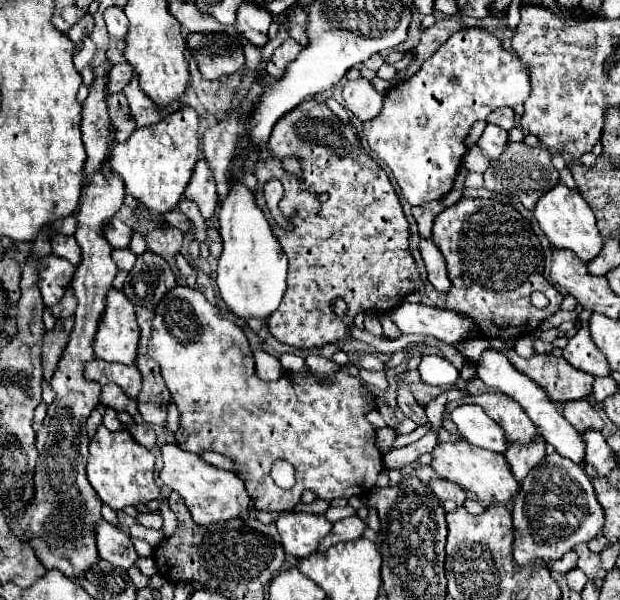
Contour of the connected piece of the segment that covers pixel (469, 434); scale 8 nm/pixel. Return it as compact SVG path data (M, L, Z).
M461 405L451 413L453 423L459 429L459 435L471 445L503 453L507 443L503 439L503 429L485 415L479 405Z

